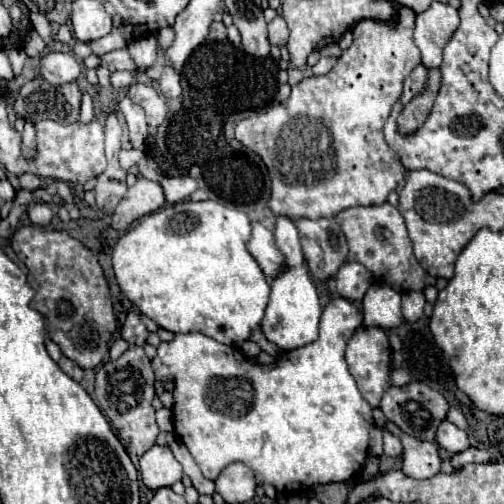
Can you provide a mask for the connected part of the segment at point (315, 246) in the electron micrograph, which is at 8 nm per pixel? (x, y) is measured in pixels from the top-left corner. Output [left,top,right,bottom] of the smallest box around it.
[295,218,347,280]

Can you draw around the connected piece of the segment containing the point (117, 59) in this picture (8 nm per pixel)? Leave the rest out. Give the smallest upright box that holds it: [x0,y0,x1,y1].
[99,50,137,72]

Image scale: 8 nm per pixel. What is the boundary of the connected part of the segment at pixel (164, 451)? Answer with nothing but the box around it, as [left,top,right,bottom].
[139,446,183,490]

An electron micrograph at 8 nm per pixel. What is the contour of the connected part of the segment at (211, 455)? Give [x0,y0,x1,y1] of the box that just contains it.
[151,298,373,492]

